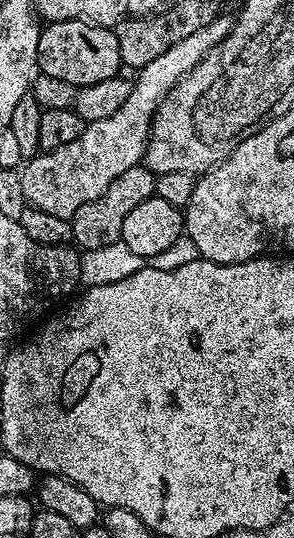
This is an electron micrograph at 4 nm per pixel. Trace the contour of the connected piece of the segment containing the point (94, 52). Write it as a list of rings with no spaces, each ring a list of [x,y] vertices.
[[[70,19],[60,23],[47,23],[40,30],[37,45],[38,70],[60,81],[69,81],[76,89],[97,85],[97,81],[109,81],[121,71],[121,53],[117,49],[117,37],[109,27]]]

